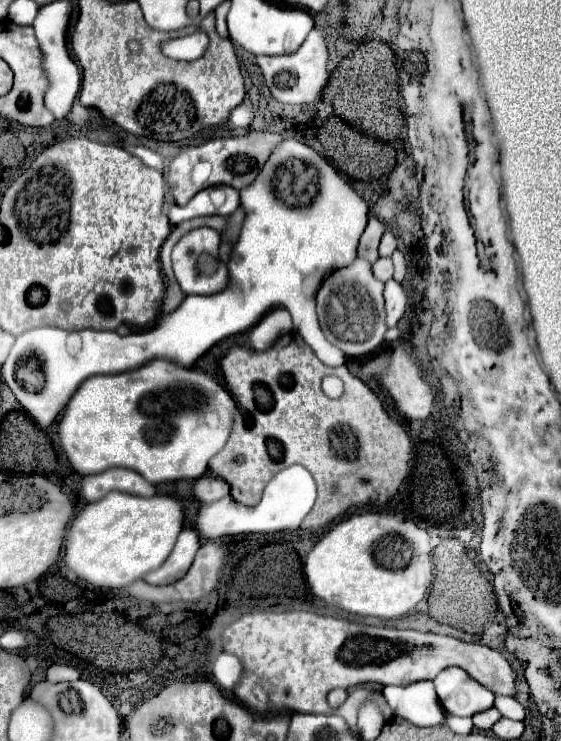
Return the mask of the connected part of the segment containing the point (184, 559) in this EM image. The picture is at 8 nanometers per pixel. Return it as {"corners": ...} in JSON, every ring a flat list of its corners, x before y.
{"corners":[[190,528,182,530,168,560,158,570,146,574,144,580,154,586,166,586,166,584,178,582,180,578,186,576,188,568,192,566,192,560,194,560,194,554,198,548,200,548,198,532,194,532]]}

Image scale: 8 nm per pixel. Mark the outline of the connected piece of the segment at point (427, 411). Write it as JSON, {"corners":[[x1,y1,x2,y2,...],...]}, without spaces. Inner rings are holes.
{"corners":[[402,344,392,350,390,368,384,374,384,388,408,420,426,420,434,410,434,392,422,380,420,368]]}

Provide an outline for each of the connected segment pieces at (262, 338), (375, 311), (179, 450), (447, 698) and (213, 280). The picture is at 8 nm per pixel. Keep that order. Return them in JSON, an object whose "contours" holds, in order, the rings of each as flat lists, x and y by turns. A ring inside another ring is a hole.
{"contours":[[[274,308,268,312,250,332,248,342,254,350,266,350,270,348,280,336,288,334,292,330,292,318,286,308]],[[358,258,354,264,332,272,318,290,318,320,324,336,344,350,346,356,360,356,364,350,378,350,384,346,386,310,384,310,384,282,372,274,372,264]],[[162,358,150,360,144,366,114,374,92,376,72,396,58,426,62,448,80,474,104,472,106,468,130,468,146,476,152,484,172,480,200,478,214,454,218,454,230,438,236,416,236,402,226,386,214,376,198,368,182,368]],[[446,668,434,678,442,706,454,714,470,718,494,706,494,694,470,678,462,668]],[[204,226,204,228,190,230,174,246,172,266,174,266,174,274,176,274,178,284,186,294,206,296,206,294,218,294,228,288,230,274,228,274,226,264,218,260,218,244,220,244,220,234,216,230]]]}

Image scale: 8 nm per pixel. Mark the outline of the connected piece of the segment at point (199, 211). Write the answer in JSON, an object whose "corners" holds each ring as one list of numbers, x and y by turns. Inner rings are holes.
{"corners":[[214,186,204,188,198,192,184,208,182,214,186,220,196,218,196,216,212,216,212,214,222,214,226,216,226,200,222,200,222,192,214,192]]}

